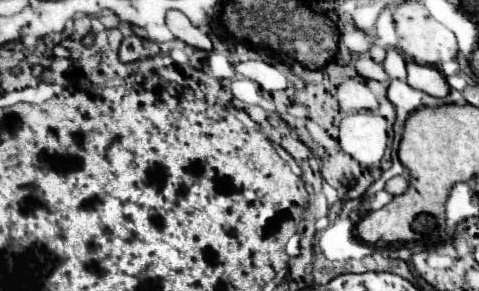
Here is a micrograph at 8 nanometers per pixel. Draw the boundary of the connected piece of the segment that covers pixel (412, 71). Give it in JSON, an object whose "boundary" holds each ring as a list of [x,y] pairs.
{"boundary":[[[407,63],[407,83],[413,89],[419,89],[427,95],[433,97],[445,97],[449,93],[449,83],[447,79],[441,75],[439,69],[429,67],[429,65],[419,65],[419,63]]]}

